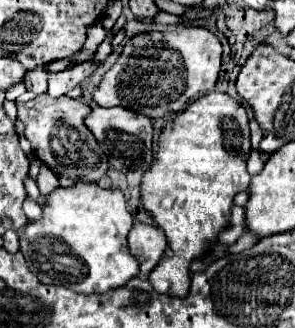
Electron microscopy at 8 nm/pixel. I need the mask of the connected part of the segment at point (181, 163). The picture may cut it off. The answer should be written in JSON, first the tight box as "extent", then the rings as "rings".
{"extent":[141,91,251,297],"rings":[[[209,91],[195,99],[191,105],[187,105],[181,113],[177,113],[175,119],[163,125],[155,161],[149,165],[141,179],[141,203],[145,211],[151,213],[151,217],[155,219],[157,227],[163,229],[167,245],[173,251],[173,257],[163,257],[157,263],[157,269],[149,273],[149,283],[159,293],[171,297],[185,297],[185,293],[189,291],[189,263],[199,257],[209,247],[209,243],[215,243],[213,239],[217,239],[217,233],[229,223],[233,197],[249,187],[251,177],[245,167],[249,151],[249,119],[245,117],[245,111],[241,111],[237,99],[227,93]]]}

